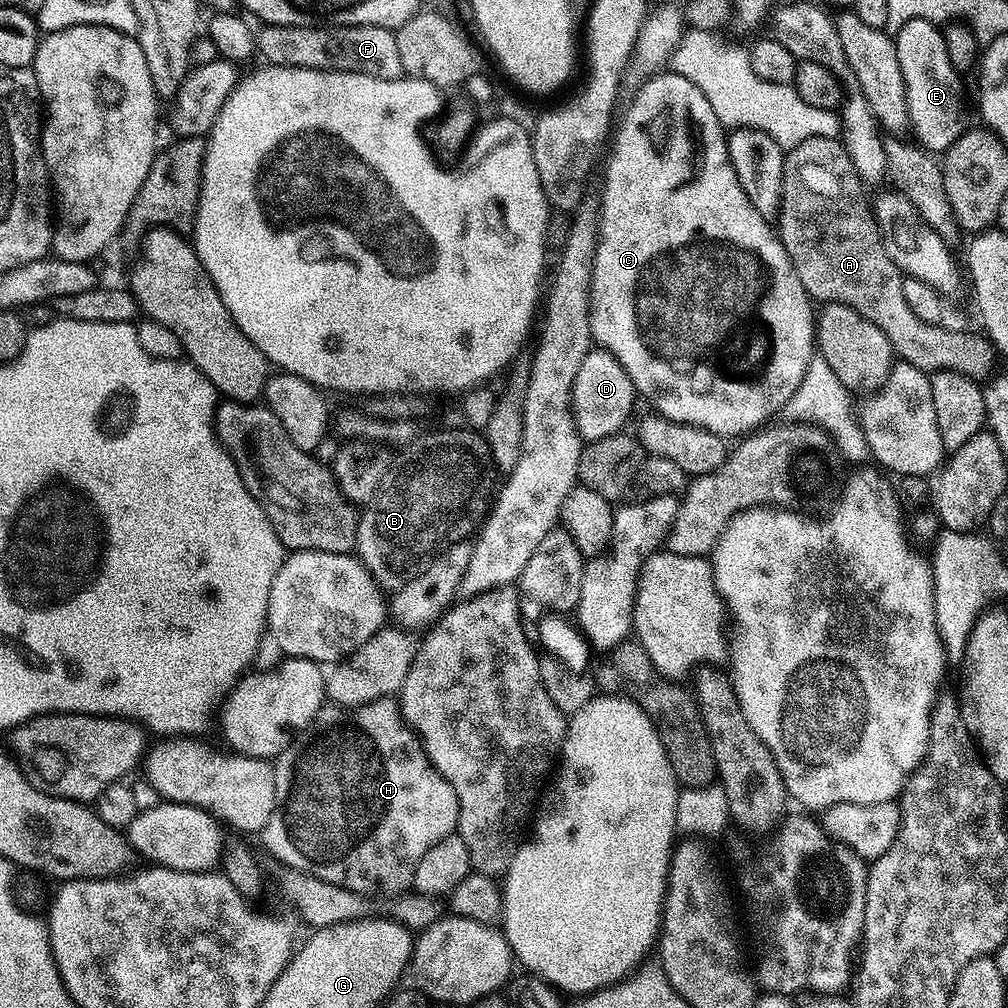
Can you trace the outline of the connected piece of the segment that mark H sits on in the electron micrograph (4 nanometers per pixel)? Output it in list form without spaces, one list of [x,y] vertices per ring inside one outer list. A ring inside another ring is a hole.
[[[395,699],[375,700],[350,709],[339,706],[329,707],[319,719],[309,724],[293,739],[282,755],[275,757],[274,767],[276,770],[274,774],[276,805],[274,814],[270,814],[270,822],[266,822],[262,833],[264,848],[274,859],[281,860],[285,864],[283,866],[285,869],[305,872],[314,878],[320,878],[322,882],[328,882],[346,890],[354,890],[369,898],[377,898],[376,896],[395,898],[412,888],[414,870],[418,866],[422,854],[426,854],[426,850],[430,850],[430,846],[442,842],[442,838],[453,835],[457,831],[456,823],[460,809],[458,794],[454,794],[454,786],[450,786],[450,782],[446,782],[446,778],[442,778],[442,774],[438,774],[438,770],[430,762],[428,755],[424,753],[424,745],[420,743],[420,737],[404,721],[404,715],[400,713],[400,705]]]

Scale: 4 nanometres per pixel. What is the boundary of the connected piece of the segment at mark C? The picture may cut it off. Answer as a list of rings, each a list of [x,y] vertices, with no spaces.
[[[671,70],[647,77],[635,92],[632,105],[625,110],[624,118],[621,122],[619,119],[615,129],[611,141],[612,157],[604,174],[604,194],[598,198],[600,237],[594,254],[594,278],[590,286],[592,339],[603,351],[612,352],[614,358],[618,358],[626,374],[630,374],[637,393],[641,397],[648,396],[659,415],[674,422],[705,428],[715,436],[740,438],[767,425],[775,412],[783,413],[786,402],[790,402],[794,390],[798,390],[806,374],[806,366],[810,366],[817,351],[814,301],[802,282],[798,282],[798,274],[782,246],[777,229],[762,218],[762,214],[754,210],[750,198],[746,198],[746,190],[742,190],[742,182],[738,182],[738,174],[734,174],[734,166],[730,162],[726,129],[718,122],[718,114],[714,114],[710,102],[706,102],[706,94],[702,94],[694,82]]]

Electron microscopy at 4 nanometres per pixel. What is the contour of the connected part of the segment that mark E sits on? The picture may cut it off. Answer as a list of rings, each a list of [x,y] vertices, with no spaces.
[[[911,19],[893,35],[902,78],[906,82],[907,116],[915,141],[933,154],[946,152],[966,130],[962,76],[950,62],[944,33],[928,19]]]

